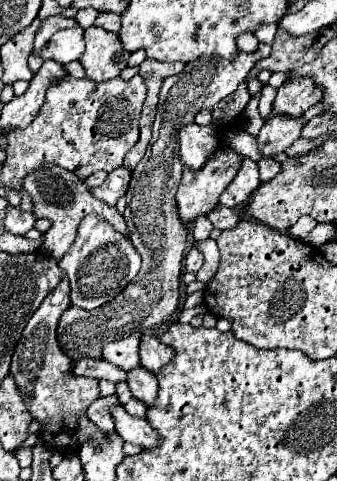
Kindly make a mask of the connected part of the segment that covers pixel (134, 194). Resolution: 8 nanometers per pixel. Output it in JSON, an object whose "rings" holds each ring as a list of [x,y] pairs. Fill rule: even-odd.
{"rings":[[[261,43],[255,53],[239,53],[235,61],[203,57],[187,63],[181,73],[171,75],[163,81],[153,121],[153,137],[149,141],[145,157],[141,159],[137,169],[133,169],[129,191],[125,195],[127,209],[123,213],[133,235],[133,247],[143,257],[143,267],[113,301],[93,311],[85,311],[77,305],[69,305],[69,309],[65,309],[65,315],[61,315],[61,321],[57,325],[57,341],[61,345],[61,351],[65,351],[71,361],[77,361],[81,357],[101,359],[103,343],[127,337],[135,329],[147,331],[163,323],[177,309],[181,261],[187,243],[187,231],[185,225],[179,221],[175,205],[175,193],[183,173],[183,165],[179,161],[179,131],[181,127],[191,123],[199,111],[211,109],[223,97],[231,95],[237,85],[247,77],[251,67],[270,54],[271,45]],[[95,337],[103,337],[103,341],[95,345]]]}

